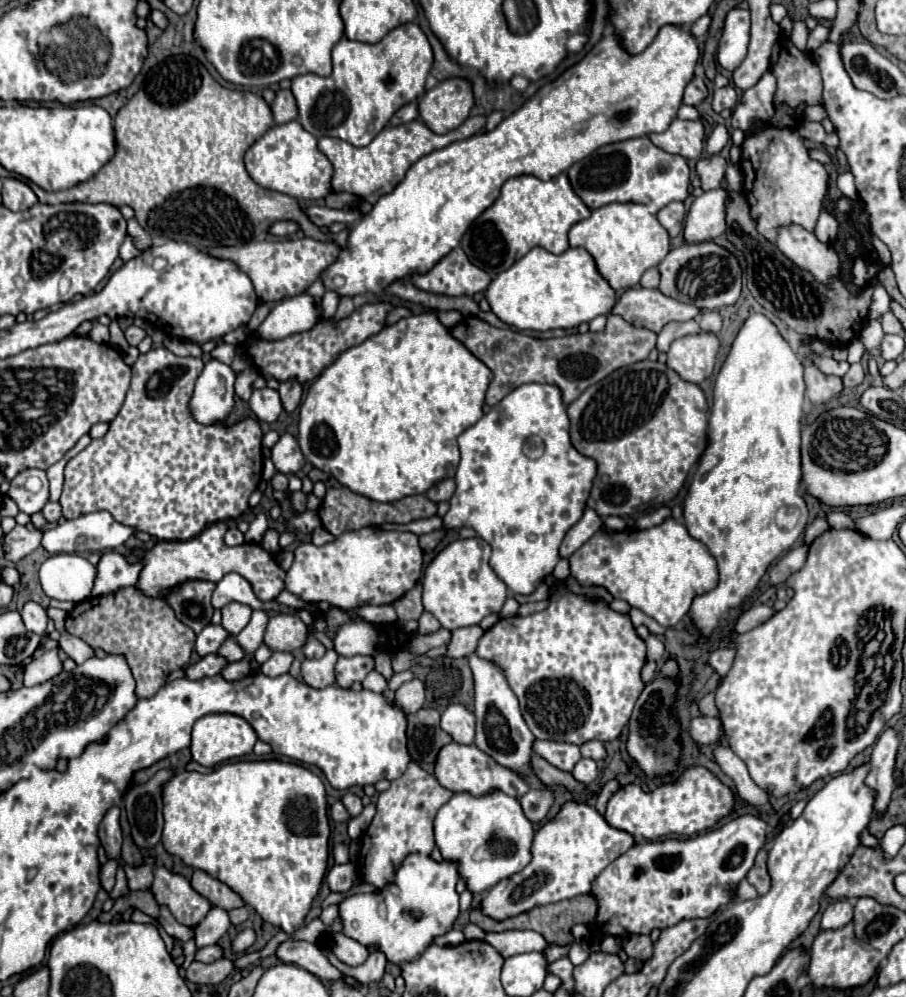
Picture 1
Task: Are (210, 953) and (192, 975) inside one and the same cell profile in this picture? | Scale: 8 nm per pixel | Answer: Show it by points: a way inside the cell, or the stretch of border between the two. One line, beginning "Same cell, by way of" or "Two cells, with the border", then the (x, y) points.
Two cells, with the border (195, 960), (202, 961), (203, 963), (212, 963), (213, 961), (217, 961), (217, 959), (222, 959), (224, 957)

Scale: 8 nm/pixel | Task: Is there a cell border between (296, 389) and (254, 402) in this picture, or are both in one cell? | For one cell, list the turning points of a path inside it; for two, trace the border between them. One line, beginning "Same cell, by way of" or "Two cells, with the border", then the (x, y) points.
Two cells, with the border (278, 391), (284, 407), (284, 412)

